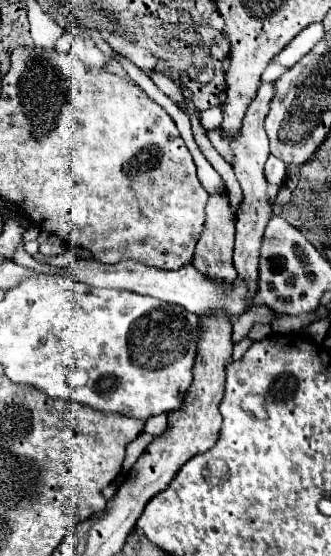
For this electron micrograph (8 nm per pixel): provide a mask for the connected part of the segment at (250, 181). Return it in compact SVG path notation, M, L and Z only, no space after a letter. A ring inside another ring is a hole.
M260 85L258 95L254 97L254 103L250 103L244 119L242 119L242 135L238 139L228 139L230 149L234 151L234 163L232 169L236 173L236 179L242 185L244 191L244 201L240 205L238 213L238 223L236 223L236 245L234 245L234 267L242 271L242 279L248 285L248 295L246 303L250 305L254 295L256 295L256 281L258 281L258 249L260 249L260 239L264 235L266 223L272 219L272 203L268 195L268 181L264 177L264 163L268 159L268 139L266 139L266 129L264 129L264 117L268 113L270 99L274 95L272 85Z

